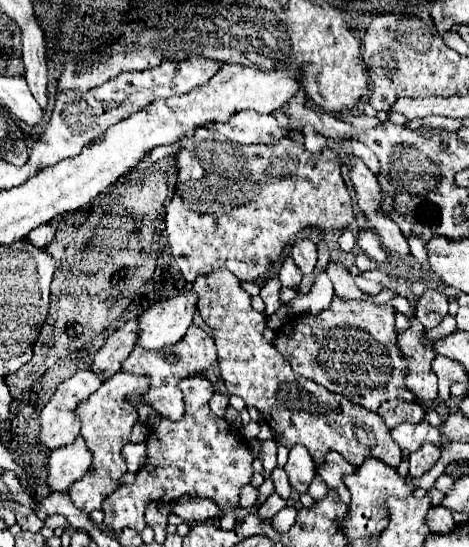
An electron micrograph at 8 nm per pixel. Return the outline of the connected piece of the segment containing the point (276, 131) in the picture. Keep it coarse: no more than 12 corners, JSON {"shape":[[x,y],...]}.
{"shape":[[236,112],[204,128],[244,146],[292,136],[270,114]]}

